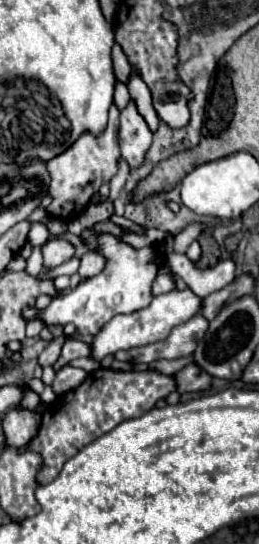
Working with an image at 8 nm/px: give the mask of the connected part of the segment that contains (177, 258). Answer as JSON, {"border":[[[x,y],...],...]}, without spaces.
{"border":[[[168,254],[172,272],[178,274],[200,298],[206,298],[208,294],[228,286],[236,278],[236,266],[234,260],[220,260],[216,266],[200,270],[196,268],[184,254]]]}

